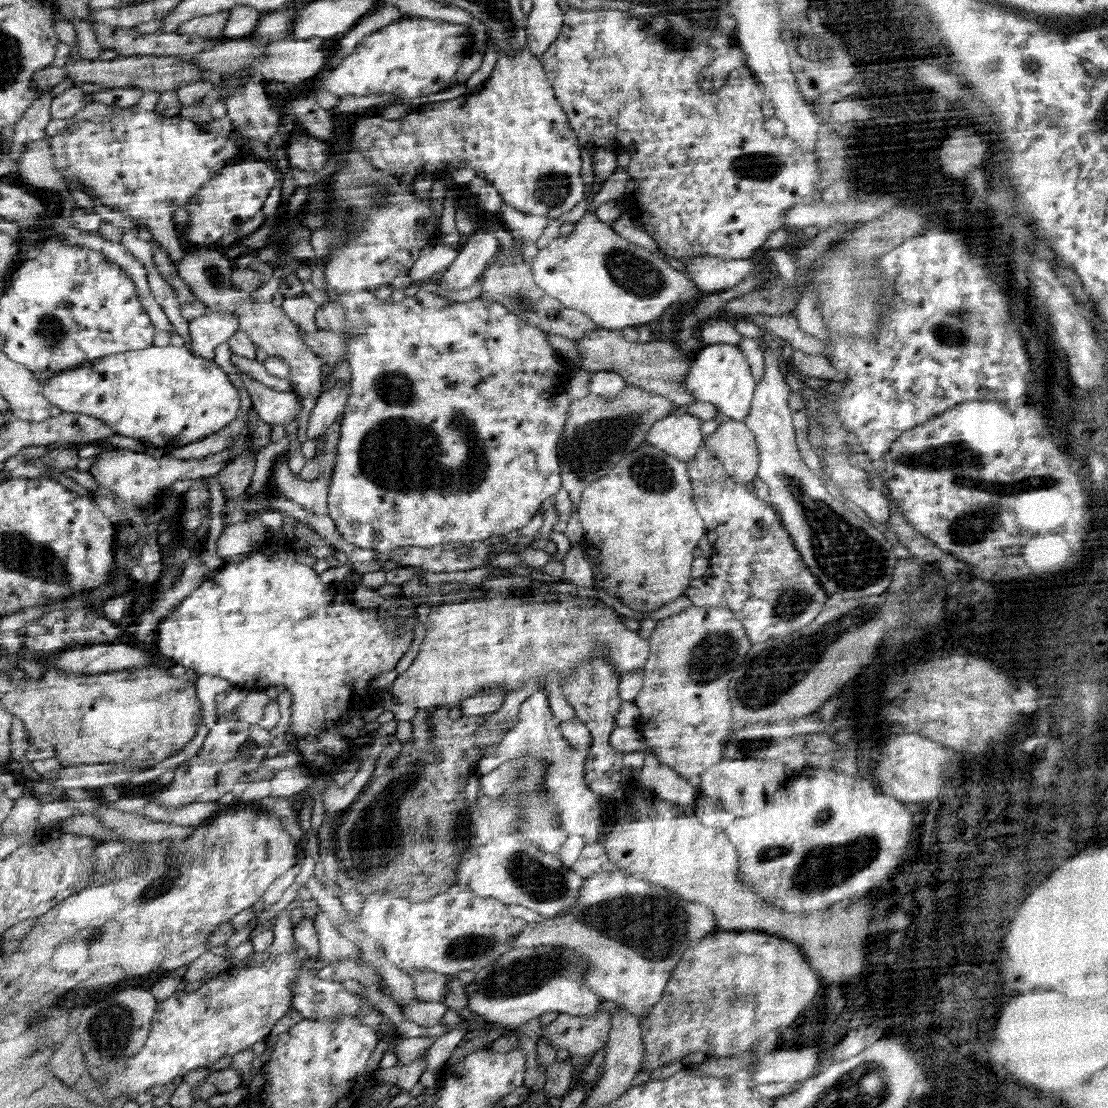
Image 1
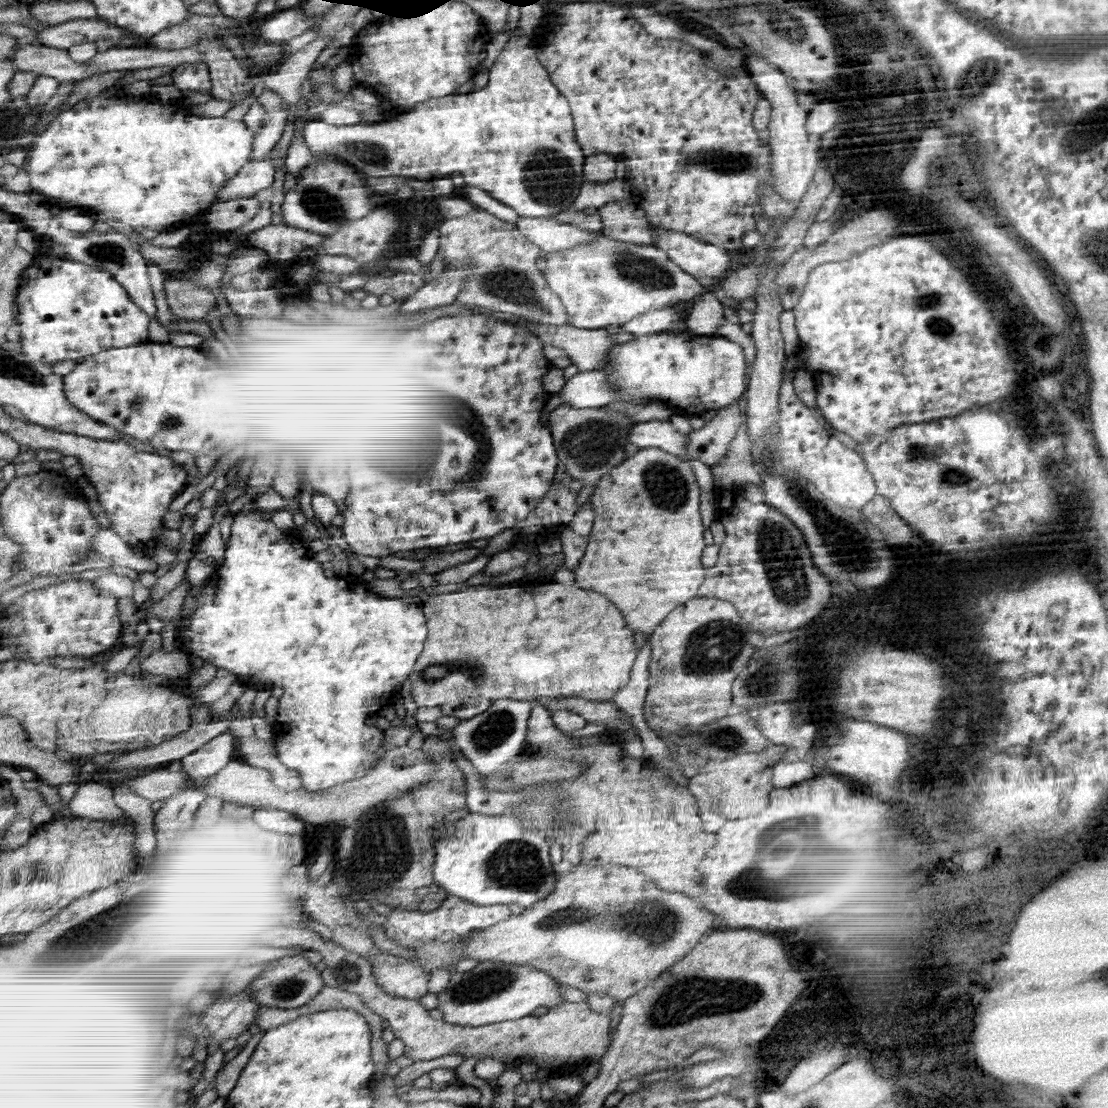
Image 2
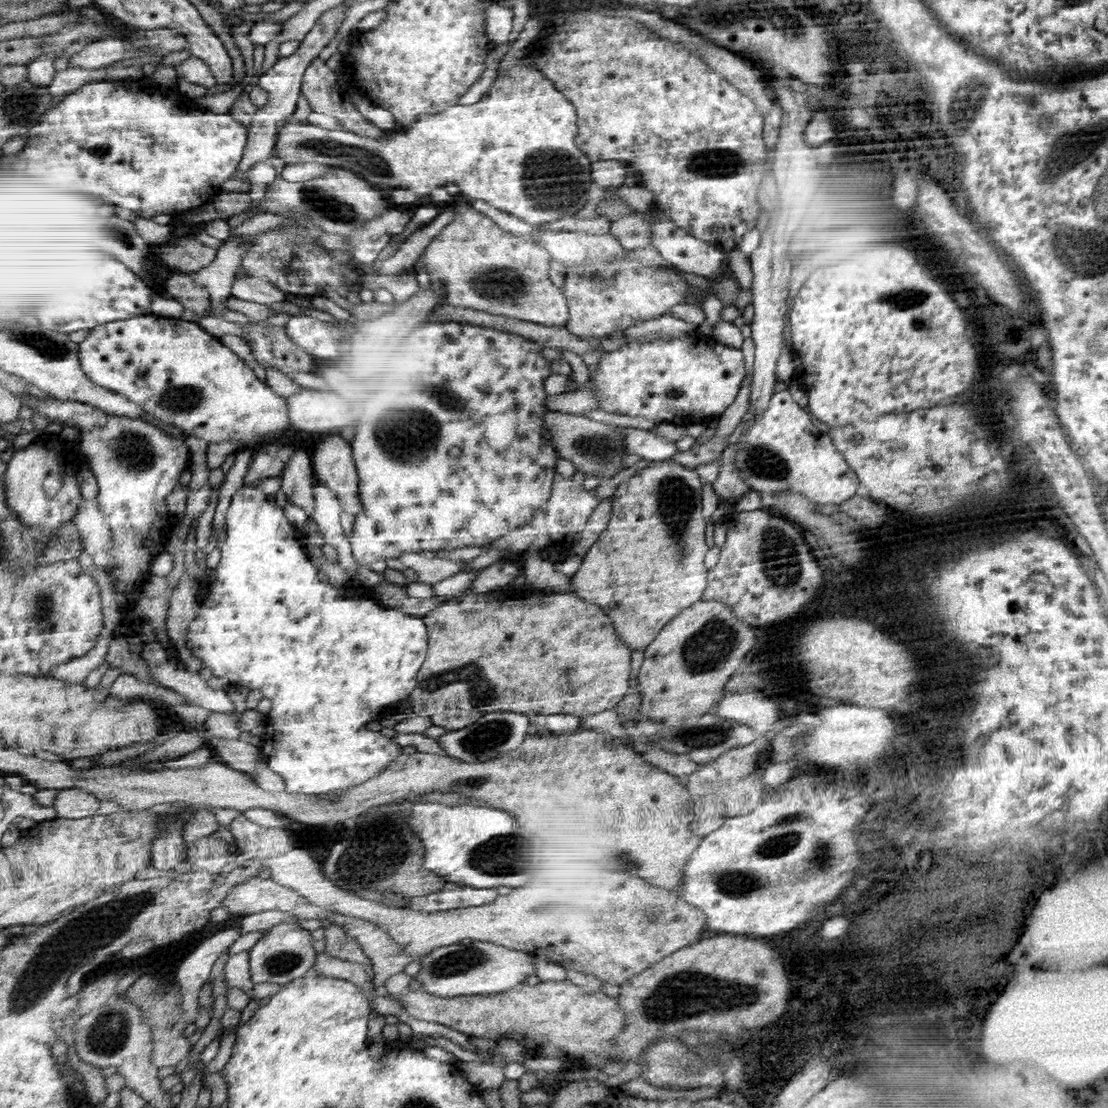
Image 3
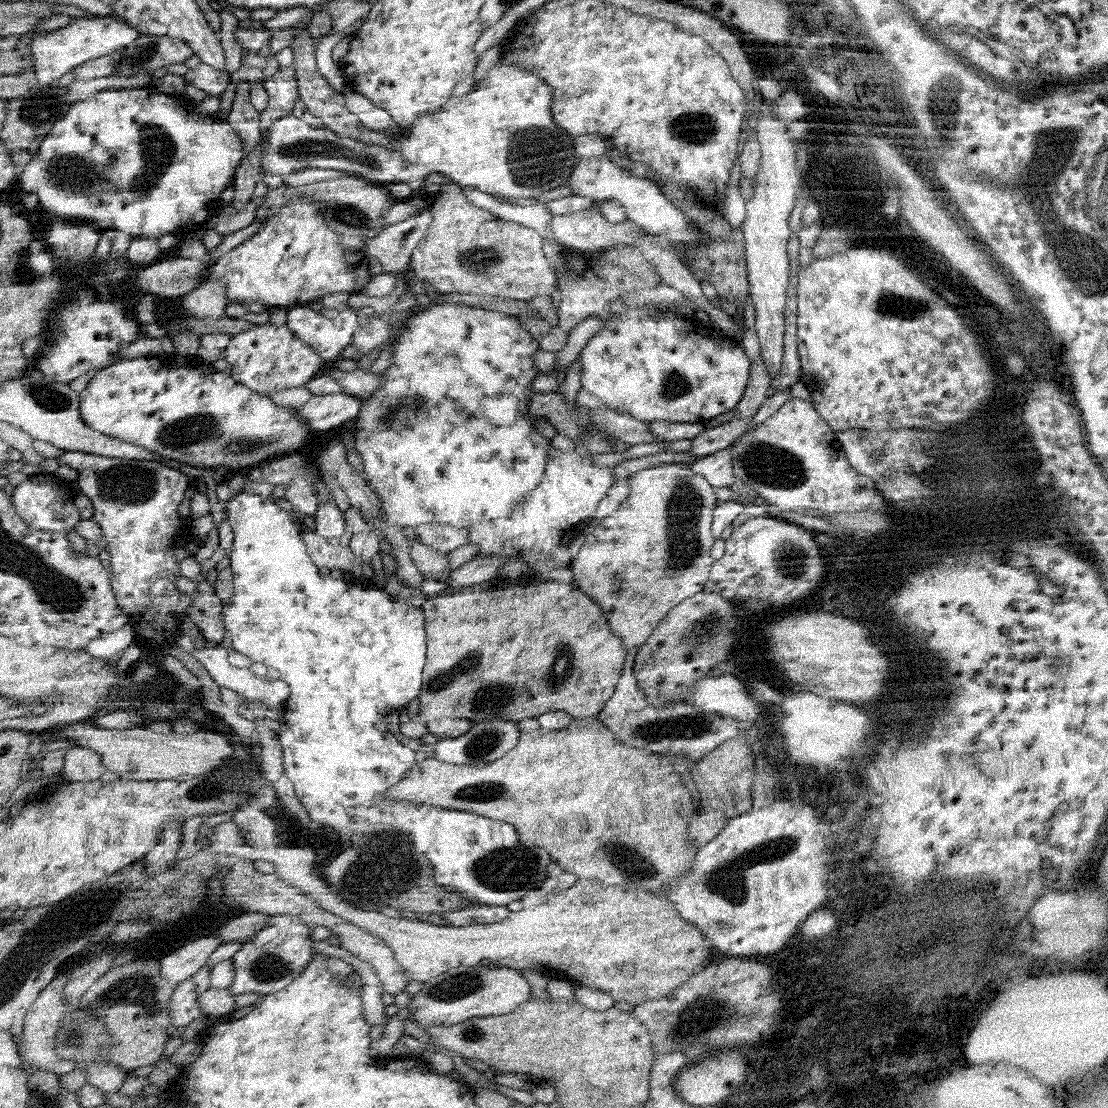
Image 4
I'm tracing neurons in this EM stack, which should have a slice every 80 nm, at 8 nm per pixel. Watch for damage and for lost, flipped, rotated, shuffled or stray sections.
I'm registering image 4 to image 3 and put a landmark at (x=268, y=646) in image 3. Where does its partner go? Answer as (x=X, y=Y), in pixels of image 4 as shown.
(x=279, y=633)

